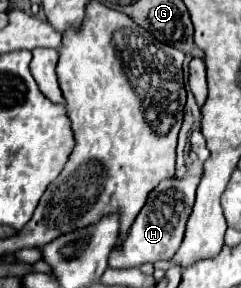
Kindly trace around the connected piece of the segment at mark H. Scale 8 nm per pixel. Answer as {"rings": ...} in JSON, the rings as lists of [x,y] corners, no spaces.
{"rings":[[[186,174],[182,178],[170,176],[164,182],[160,182],[148,196],[142,212],[134,220],[128,238],[122,244],[120,252],[110,254],[110,266],[114,268],[132,268],[140,266],[146,262],[158,262],[158,260],[172,260],[176,250],[182,244],[184,238],[184,226],[190,218],[194,198],[196,198],[196,188],[202,180],[202,174]]]}

